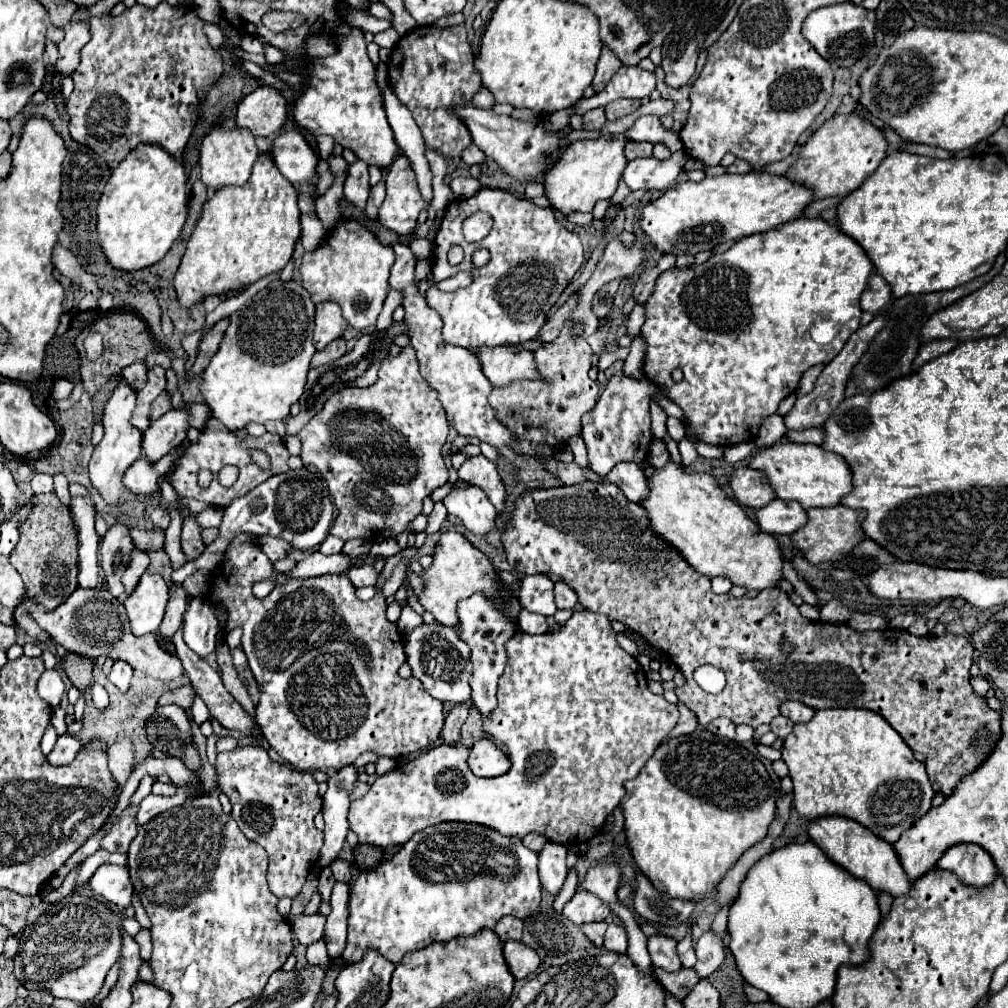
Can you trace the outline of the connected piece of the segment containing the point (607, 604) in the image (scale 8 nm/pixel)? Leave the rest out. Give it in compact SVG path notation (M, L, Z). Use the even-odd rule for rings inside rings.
M579 482L579 484L573 484L573 486L557 486L557 488L547 488L547 490L527 490L525 494L521 494L517 500L515 500L515 508L511 512L511 518L509 522L505 524L505 530L501 534L501 542L503 542L503 548L505 548L505 554L507 554L507 562L521 574L521 576L529 576L529 574L555 574L555 576L561 576L563 582L567 582L579 596L579 604L585 608L585 610L591 610L591 612L599 612L599 614L605 614L609 616L611 620L617 620L617 622L623 622L627 624L631 630L639 632L651 646L663 650L669 654L669 658L673 660L675 666L681 668L681 672L685 674L687 682L675 690L677 698L689 708L695 712L697 716L697 724L701 728L707 728L707 724L711 724L715 718L719 716L725 716L729 718L733 724L749 724L753 728L757 728L759 724L769 724L775 716L779 716L779 706L783 700L799 700L815 710L821 710L821 708L867 708L867 710L873 710L881 716L885 716L885 720L901 734L901 738L907 742L907 746L911 750L919 750L921 754L927 756L927 774L929 774L929 780L933 784L933 790L935 792L941 792L945 796L949 796L955 788L955 784L969 772L973 772L987 756L989 752L995 748L999 736L1001 736L1001 714L995 712L995 710L989 710L987 704L985 704L985 698L979 698L975 696L971 684L969 684L969 664L973 662L973 646L971 642L967 640L967 636L955 636L955 634L945 634L945 636L913 636L909 634L907 630L895 630L895 628L887 628L883 632L857 632L853 628L849 628L847 624L825 624L825 622L809 622L807 618L803 618L797 610L797 606L791 604L791 600L787 598L787 594L779 588L767 588L763 592L759 592L755 598L747 598L747 596L741 596L741 598L733 598L731 594L715 594L711 590L711 578L705 576L705 574L699 574L695 572L683 558L677 550L673 550L669 544L665 544L661 538L657 538L651 528L649 528L649 518L647 518L647 512L641 504L637 502L629 502L625 498L625 494L615 486L615 484L609 484L609 482ZM787 640L795 646L793 654L791 656L781 656L779 652L779 644ZM703 664L711 664L711 666L717 666L725 672L725 678L727 678L727 686L719 692L719 694L707 694L705 690L699 688L699 684L693 680L693 670L703 666Z

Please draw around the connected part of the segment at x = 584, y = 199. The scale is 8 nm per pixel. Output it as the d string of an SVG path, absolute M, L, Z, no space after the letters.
M611 134L597 140L579 140L569 144L553 162L553 168L543 176L543 188L551 208L567 216L571 212L591 212L597 200L609 200L615 194L627 164L623 156L625 142L627 138L623 134Z

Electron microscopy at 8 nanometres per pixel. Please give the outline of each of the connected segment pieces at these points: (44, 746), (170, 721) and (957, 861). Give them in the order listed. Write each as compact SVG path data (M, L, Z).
M48 727L40 744L43 754L47 756L51 752L54 744L56 743L57 737L58 735L55 729L53 727Z
M173 704L159 706L145 722L145 730L147 730L147 740L151 742L153 748L161 750L167 756L177 756L177 758L183 756L185 744L189 744L193 738L191 720L187 712Z
M977 844L951 846L937 862L937 868L953 872L963 884L977 888L989 886L997 874L993 858L989 856L989 852L985 852L985 848Z

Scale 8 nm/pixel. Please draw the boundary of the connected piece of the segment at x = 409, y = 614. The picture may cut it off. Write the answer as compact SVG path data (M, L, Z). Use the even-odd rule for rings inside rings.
M403 606L401 616L399 616L399 620L397 620L397 628L399 628L399 632L407 634L407 632L411 632L415 626L419 626L421 622L423 622L423 618L421 618L417 612L413 612L409 606Z

